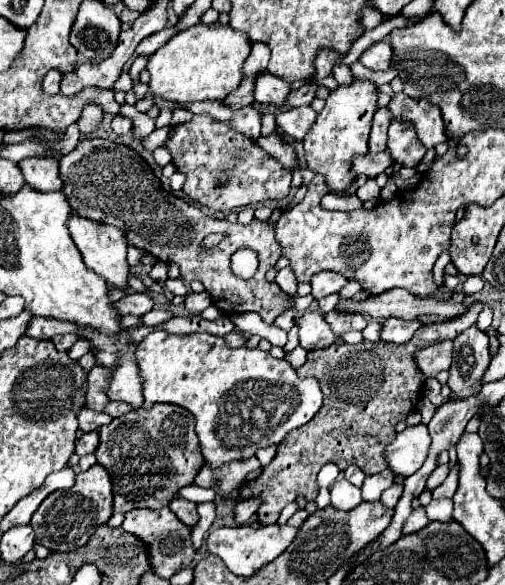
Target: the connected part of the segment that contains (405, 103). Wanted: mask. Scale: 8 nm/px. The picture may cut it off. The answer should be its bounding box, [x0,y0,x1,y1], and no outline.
[388,93,447,149]

